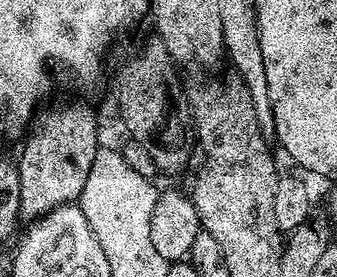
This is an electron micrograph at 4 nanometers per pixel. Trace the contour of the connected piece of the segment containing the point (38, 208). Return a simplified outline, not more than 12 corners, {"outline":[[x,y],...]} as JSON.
{"outline":[[80,100],[35,117],[18,159],[20,215],[79,201],[102,147]]}

